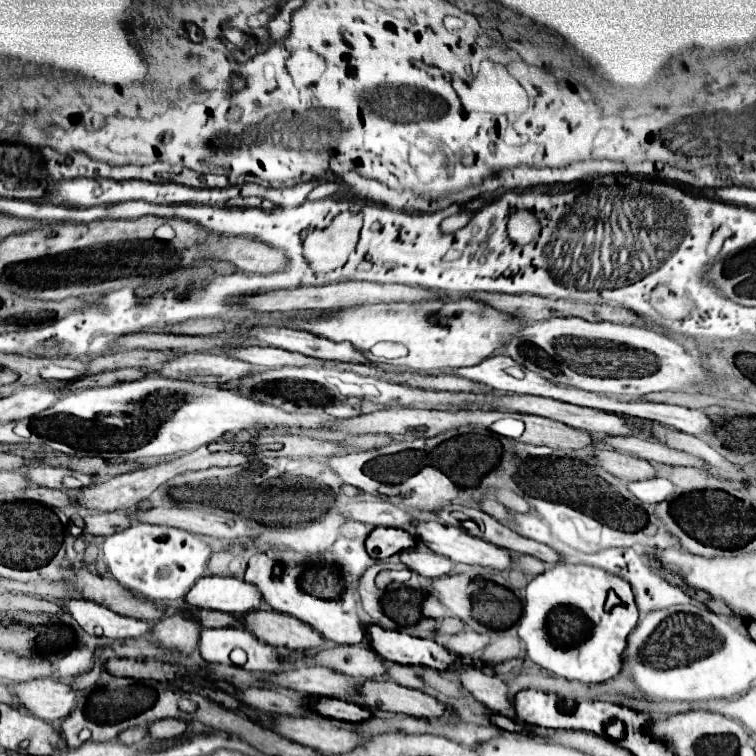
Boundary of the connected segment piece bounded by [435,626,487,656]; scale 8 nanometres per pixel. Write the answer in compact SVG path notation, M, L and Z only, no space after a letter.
M469 626L459 632L459 634L439 634L435 636L435 642L441 642L449 652L453 654L459 654L459 656L475 656L481 652L481 648L487 644L487 636L483 634L477 634L475 630L471 630Z

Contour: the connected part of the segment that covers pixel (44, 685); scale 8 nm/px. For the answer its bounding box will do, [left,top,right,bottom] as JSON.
[9,680,75,722]

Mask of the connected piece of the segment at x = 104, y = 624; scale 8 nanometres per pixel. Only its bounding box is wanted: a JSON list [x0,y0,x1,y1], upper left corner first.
[61,598,149,640]

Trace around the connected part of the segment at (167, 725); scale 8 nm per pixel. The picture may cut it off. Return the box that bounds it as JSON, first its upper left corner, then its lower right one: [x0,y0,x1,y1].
[149,718,187,740]

